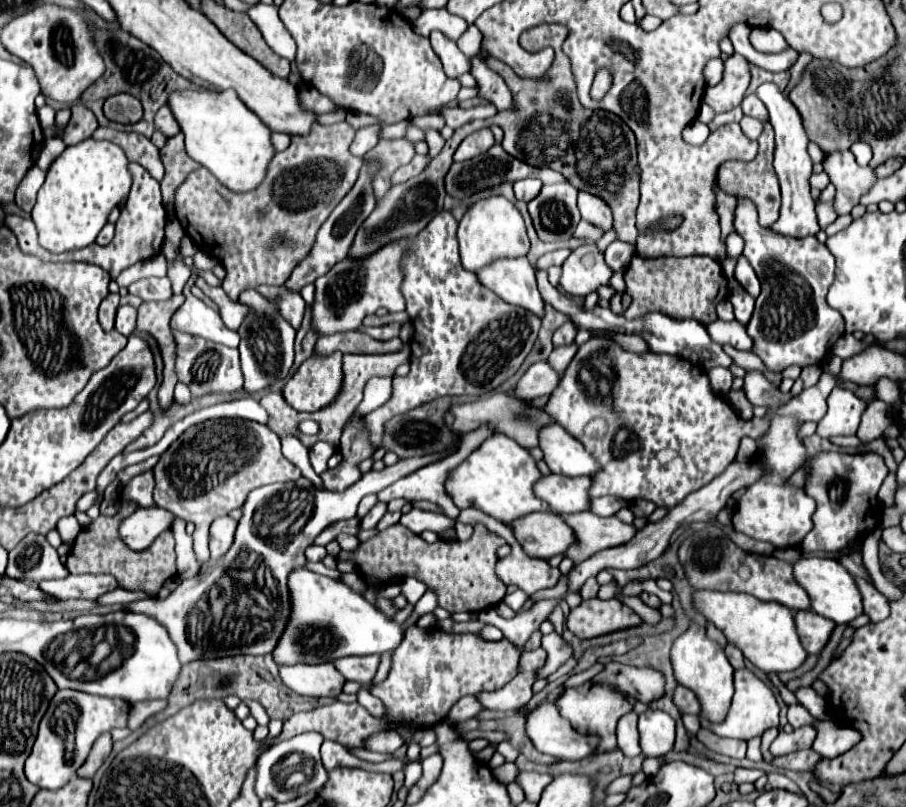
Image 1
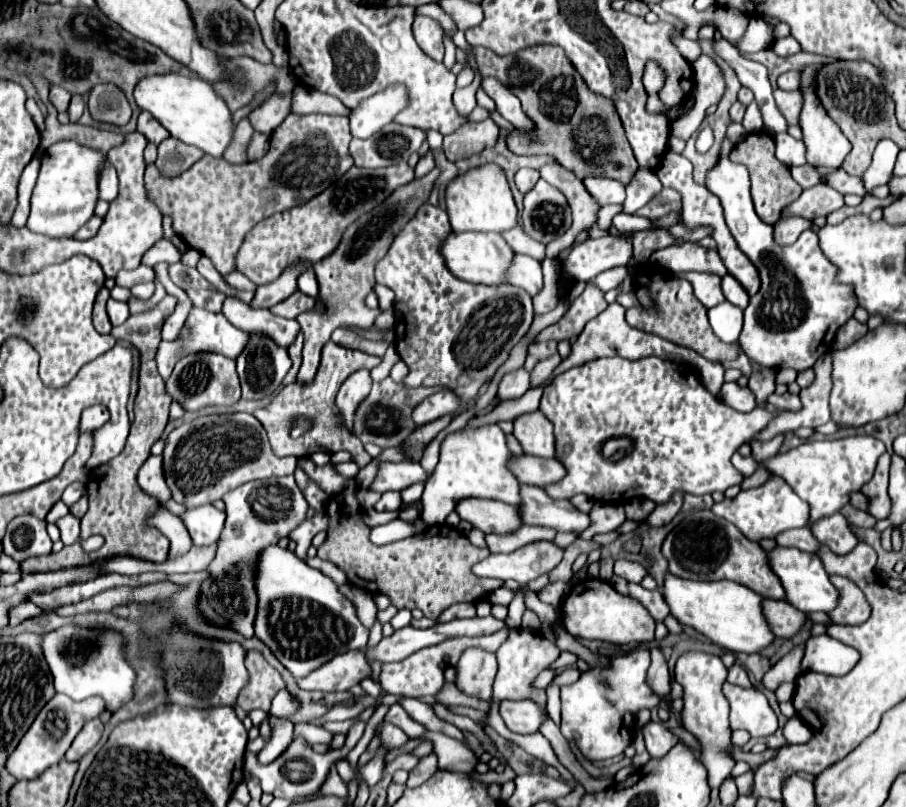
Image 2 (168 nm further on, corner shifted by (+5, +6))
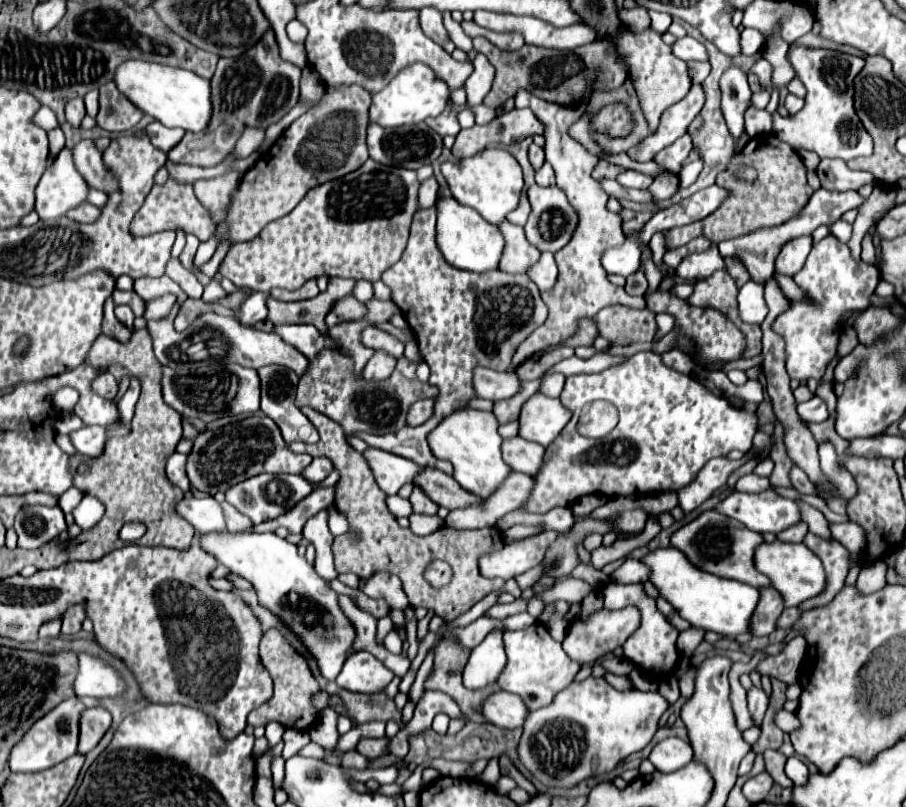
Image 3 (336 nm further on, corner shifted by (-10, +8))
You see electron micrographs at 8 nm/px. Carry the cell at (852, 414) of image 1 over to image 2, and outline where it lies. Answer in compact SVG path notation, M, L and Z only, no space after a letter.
M832 353L822 355L814 364L815 380L812 386L800 392L804 408L796 414L782 414L776 422L764 428L764 434L758 434L754 440L770 440L778 432L792 432L798 428L818 428L832 420L832 412L828 406L828 394L832 390Z

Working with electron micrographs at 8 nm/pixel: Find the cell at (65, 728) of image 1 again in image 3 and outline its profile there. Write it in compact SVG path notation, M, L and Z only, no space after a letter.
M69 698L61 702L57 708L47 712L43 718L39 718L29 730L19 744L11 750L9 766L13 772L41 772L47 770L69 756L77 754L77 738L79 738L79 714L85 710L85 706L77 698Z

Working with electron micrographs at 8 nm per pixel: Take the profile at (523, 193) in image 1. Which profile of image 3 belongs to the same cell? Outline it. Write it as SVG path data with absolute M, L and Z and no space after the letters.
M545 162L545 164L537 170L535 182L537 182L539 186L553 186L553 184L555 184L555 172L553 172L553 168L551 168L549 162Z

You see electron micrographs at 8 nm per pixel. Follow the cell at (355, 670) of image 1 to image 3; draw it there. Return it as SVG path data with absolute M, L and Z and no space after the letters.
M521 612L521 614L505 618L507 630L523 630L523 628L529 628L533 622L535 622L535 618L529 612Z

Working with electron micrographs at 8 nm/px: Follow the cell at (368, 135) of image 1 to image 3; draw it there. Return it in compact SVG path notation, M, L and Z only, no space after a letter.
M409 64L407 68L403 68L403 72L399 72L399 76L395 76L395 80L391 80L391 84L387 84L387 88L373 94L369 116L371 122L379 126L415 124L427 120L429 116L431 118L439 116L443 108L447 108L447 100L449 100L447 84L443 84L443 80L437 78L437 74L431 68L427 68L427 64Z

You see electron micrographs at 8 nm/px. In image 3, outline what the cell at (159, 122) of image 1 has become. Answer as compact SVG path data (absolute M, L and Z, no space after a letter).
M151 122L147 128L145 128L151 144L155 144L155 148L163 150L163 152L169 152L173 146L179 144L179 140L183 138L183 130L181 128L167 128L163 126L161 122Z

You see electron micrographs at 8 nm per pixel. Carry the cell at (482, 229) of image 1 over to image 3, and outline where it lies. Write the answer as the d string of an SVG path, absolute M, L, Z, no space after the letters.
M485 148L483 152L459 160L459 162L445 162L441 172L449 184L453 198L465 206L475 208L487 222L499 224L505 216L517 208L519 194L523 190L523 174L519 162L501 148Z

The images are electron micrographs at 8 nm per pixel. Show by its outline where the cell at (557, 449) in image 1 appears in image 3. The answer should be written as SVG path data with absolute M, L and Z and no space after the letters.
M535 392L519 414L519 436L541 446L549 446L571 420L571 410L563 408L559 398L543 396Z

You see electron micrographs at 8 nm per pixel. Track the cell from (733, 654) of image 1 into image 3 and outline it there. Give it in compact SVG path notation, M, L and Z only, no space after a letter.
M751 688L751 690L747 692L747 700L749 700L751 718L755 720L755 726L759 726L761 720L763 720L763 714L765 714L765 710L767 710L769 698L767 698L767 694L765 694L761 688Z

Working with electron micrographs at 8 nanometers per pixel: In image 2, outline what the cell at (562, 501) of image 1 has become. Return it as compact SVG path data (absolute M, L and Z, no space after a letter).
M516 456L510 462L510 470L514 472L514 476L518 478L520 484L530 484L530 486L550 486L556 484L564 478L564 464L560 464L558 460L544 460L544 458L536 458L536 456Z

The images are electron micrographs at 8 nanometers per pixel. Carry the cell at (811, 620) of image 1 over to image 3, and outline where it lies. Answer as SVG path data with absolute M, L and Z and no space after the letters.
M759 588L759 604L755 608L755 616L751 616L751 636L769 636L775 630L775 622L781 612L781 594L773 588Z

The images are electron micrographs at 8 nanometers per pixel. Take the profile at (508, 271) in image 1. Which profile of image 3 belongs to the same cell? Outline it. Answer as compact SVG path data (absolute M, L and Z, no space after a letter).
M439 198L435 210L437 210L437 246L449 264L471 272L487 272L499 268L499 258L503 254L505 240L499 234L497 226L487 224L483 216L479 216L479 212L461 206L455 198Z

